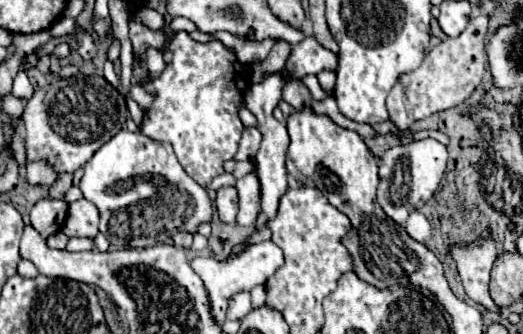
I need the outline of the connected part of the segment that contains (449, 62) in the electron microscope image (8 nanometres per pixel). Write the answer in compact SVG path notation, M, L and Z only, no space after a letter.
M488 16L472 18L468 28L460 36L442 40L426 54L420 68L400 76L400 82L396 82L386 100L390 120L398 130L408 132L408 126L420 120L420 114L434 114L458 106L478 88L486 68L486 28Z

